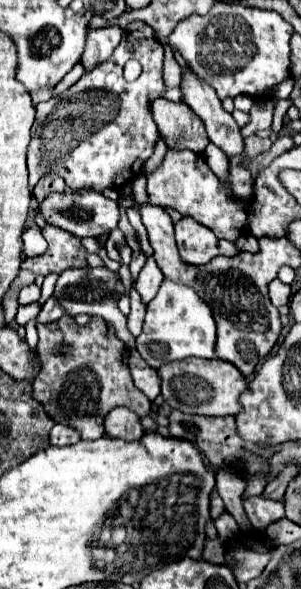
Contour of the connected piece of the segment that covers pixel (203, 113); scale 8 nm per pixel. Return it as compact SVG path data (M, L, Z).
M187 71L181 83L183 83L181 99L189 103L189 107L201 117L211 143L215 143L227 157L241 155L245 149L241 127L237 125L233 115L223 109L221 99L217 99L213 87L197 83L197 77L191 71Z

